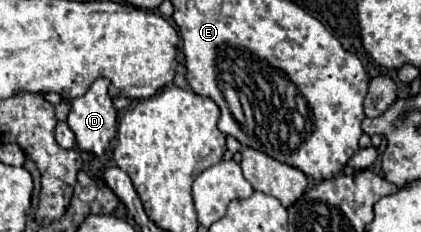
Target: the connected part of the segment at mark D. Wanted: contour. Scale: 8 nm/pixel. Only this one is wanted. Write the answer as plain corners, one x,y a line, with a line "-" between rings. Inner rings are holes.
97,78
83,96
71,100
71,110
67,118
67,124
77,138
77,146
95,156
101,156
105,152
105,148
109,146
109,142
115,138
117,132
117,110
107,94
107,88
109,88
109,80

